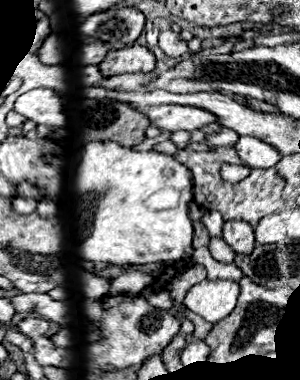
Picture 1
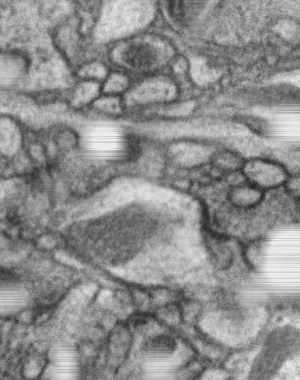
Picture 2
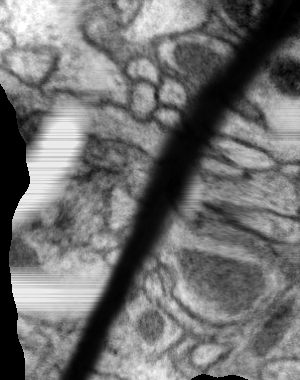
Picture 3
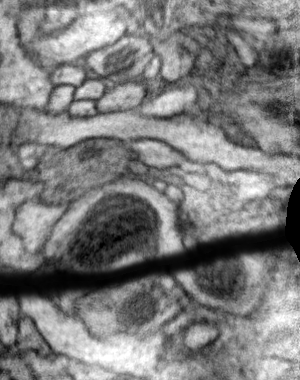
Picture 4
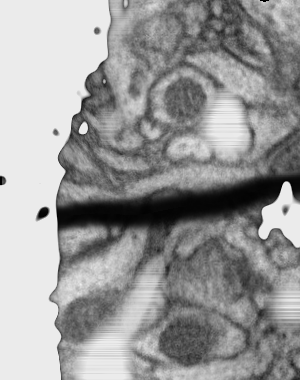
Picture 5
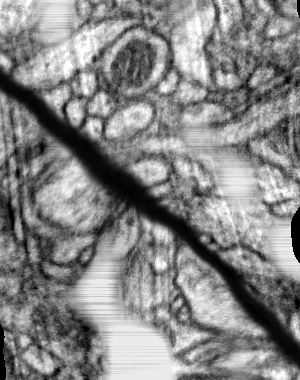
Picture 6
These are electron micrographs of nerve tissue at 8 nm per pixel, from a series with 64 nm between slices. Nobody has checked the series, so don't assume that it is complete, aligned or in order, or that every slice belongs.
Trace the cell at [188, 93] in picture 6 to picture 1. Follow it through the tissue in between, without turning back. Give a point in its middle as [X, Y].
[173, 45]

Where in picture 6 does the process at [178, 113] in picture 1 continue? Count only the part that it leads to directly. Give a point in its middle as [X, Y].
[144, 173]

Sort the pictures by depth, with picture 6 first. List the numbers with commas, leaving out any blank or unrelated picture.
6, 5, 4, 3, 2, 1

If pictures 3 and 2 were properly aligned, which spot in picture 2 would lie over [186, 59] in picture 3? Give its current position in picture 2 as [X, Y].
[135, 56]

